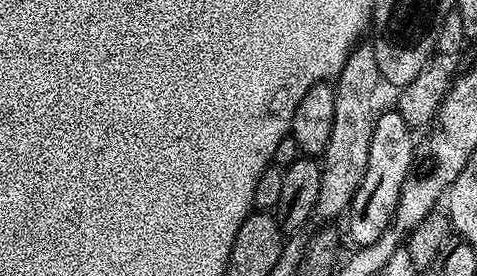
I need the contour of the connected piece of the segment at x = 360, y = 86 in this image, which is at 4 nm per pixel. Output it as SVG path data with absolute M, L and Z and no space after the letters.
M360 43L346 59L340 76L335 78L334 128L330 130L330 143L320 161L322 187L318 187L318 199L312 208L313 218L320 223L332 223L336 216L343 214L351 203L353 195L366 175L366 163L370 163L370 139L378 116L376 92L382 86L378 71L378 59L374 59L371 44Z

